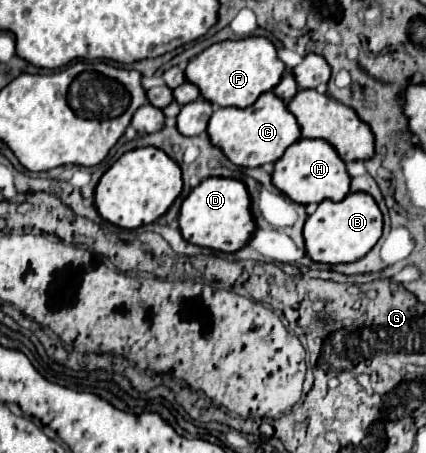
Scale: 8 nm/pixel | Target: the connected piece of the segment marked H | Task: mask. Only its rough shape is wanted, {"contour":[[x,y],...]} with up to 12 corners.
{"contour":[[299,140],[273,184],[297,204],[343,200],[351,176],[325,140]]}

